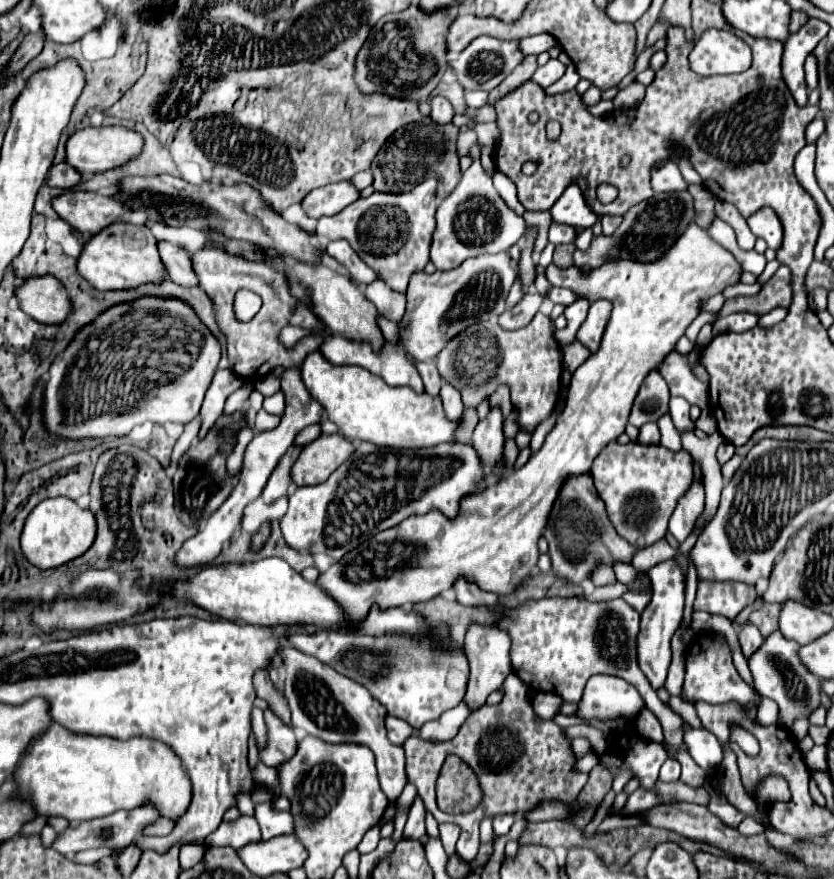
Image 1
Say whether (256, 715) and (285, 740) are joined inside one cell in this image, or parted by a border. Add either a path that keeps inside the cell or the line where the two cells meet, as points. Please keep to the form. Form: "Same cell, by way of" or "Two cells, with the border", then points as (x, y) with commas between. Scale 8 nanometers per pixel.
Two cells, with the border (260, 751), (266, 748), (268, 740), (268, 728), (265, 722), (265, 718)

